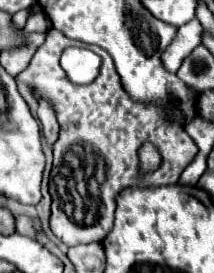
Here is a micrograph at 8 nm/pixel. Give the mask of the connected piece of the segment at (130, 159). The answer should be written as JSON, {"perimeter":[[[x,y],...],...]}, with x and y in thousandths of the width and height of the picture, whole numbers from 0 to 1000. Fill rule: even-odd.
{"perimeter":[[[271,106],[224,114],[215,150],[178,172],[140,238],[75,289],[131,311],[159,355],[243,385],[280,458],[224,670],[243,714],[234,839],[318,905],[477,883],[495,868],[533,817],[533,722],[551,700],[607,678],[804,678],[925,560],[888,495],[841,458],[776,443],[720,385],[645,385],[607,370],[561,311],[523,209],[486,179],[299,136]],[[299,172],[393,172],[477,209],[467,275],[421,311],[336,311],[308,289],[308,267],[271,231]],[[673,516],[710,516],[738,538],[757,560],[757,604],[720,634],[645,641],[645,546]],[[430,663],[449,663],[449,685],[430,685]]]}

